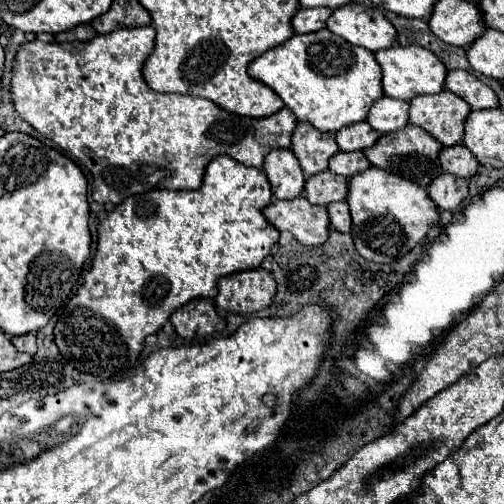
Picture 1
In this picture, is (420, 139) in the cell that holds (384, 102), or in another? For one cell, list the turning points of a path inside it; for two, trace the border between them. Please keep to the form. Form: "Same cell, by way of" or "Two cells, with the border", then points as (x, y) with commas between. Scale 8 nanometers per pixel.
Two cells, with the border (381, 135), (391, 134), (392, 132), (401, 130), (402, 128), (404, 128), (404, 126), (407, 126), (409, 123)

